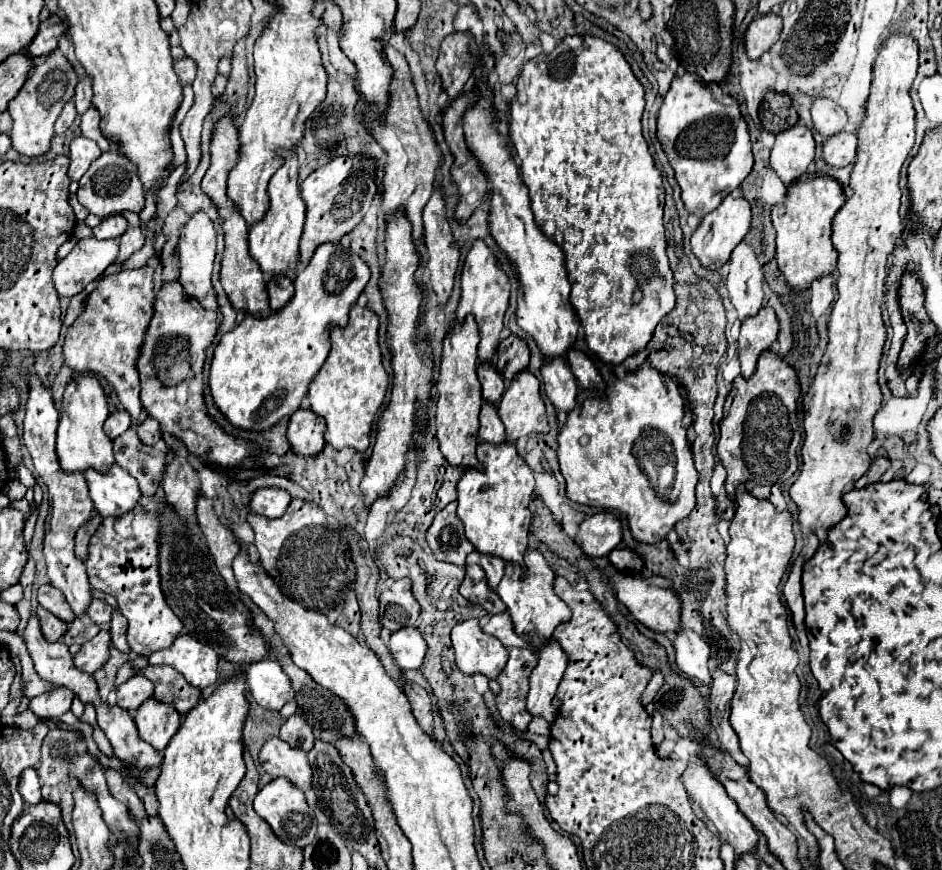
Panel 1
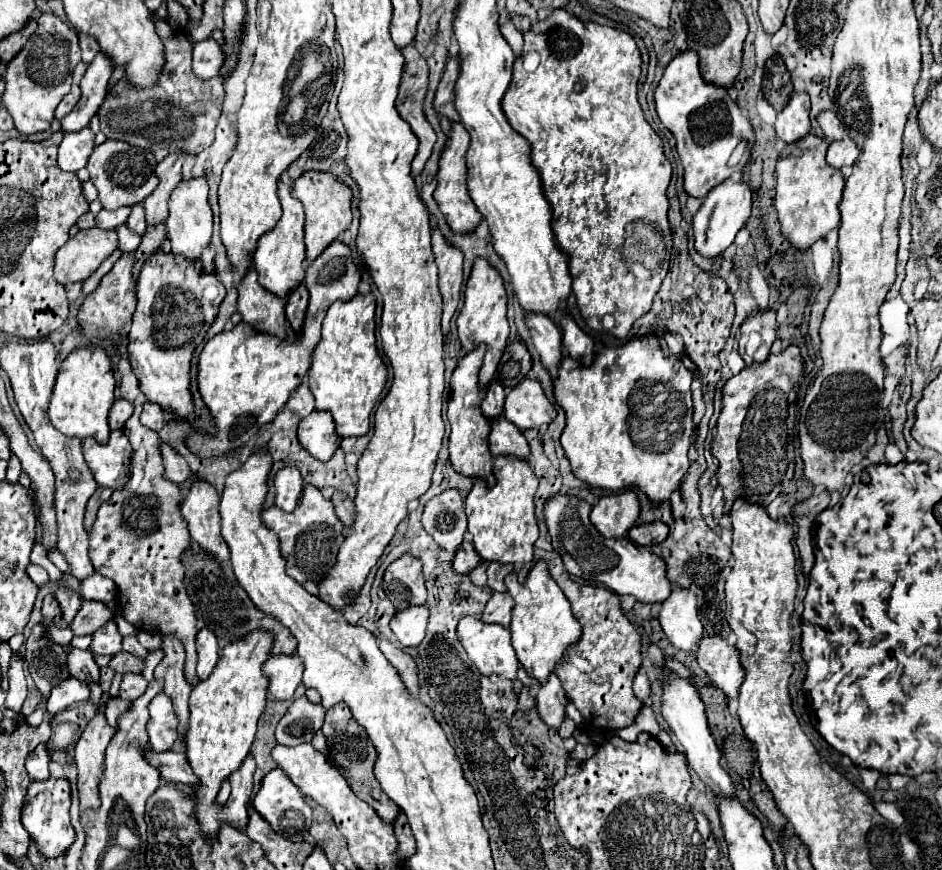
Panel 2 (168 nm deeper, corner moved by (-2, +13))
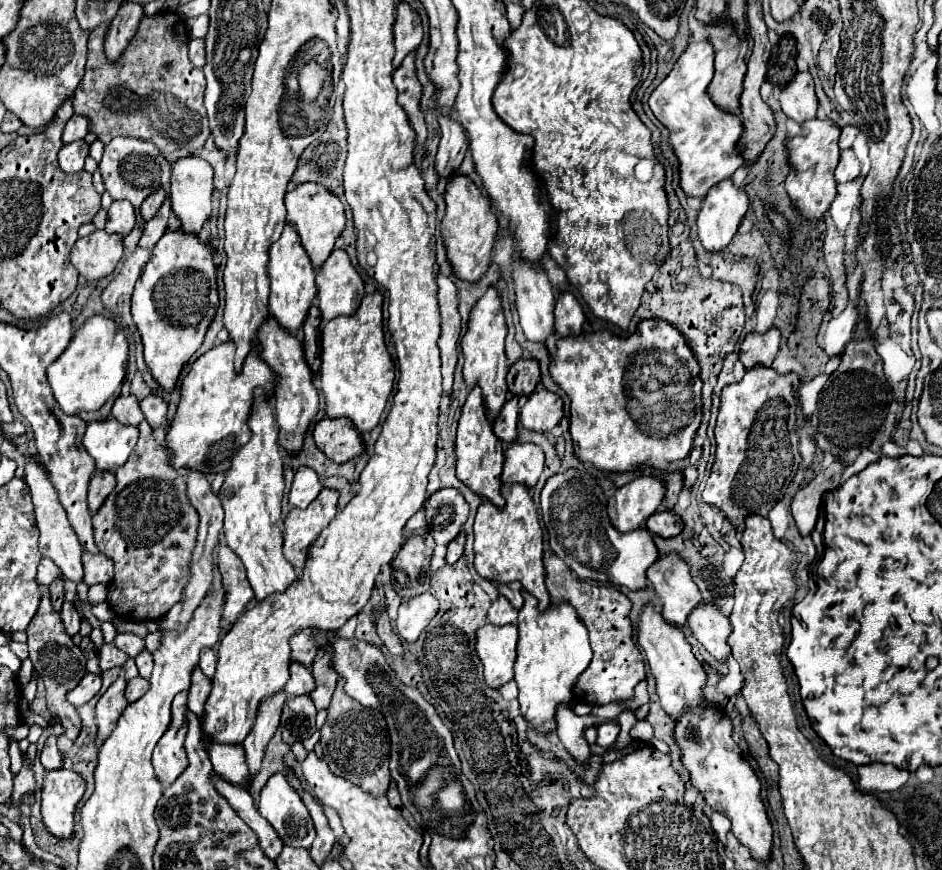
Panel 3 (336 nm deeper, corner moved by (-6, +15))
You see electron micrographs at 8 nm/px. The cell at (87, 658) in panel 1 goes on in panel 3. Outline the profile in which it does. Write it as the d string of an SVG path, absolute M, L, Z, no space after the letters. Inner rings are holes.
M117 634L115 642L113 642L119 650L123 650L127 656L135 658L143 648L145 648L145 640L135 636L135 634Z

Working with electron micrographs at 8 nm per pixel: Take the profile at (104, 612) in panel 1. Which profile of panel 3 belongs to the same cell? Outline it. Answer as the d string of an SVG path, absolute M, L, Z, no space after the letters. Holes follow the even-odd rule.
M83 550L83 566L85 566L85 584L99 584L105 582L109 584L113 580L113 562L109 556L99 554L91 554L87 550Z

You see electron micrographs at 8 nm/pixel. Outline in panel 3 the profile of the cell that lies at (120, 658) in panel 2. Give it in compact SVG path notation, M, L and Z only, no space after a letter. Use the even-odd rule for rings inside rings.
M103 644L97 650L97 656L99 656L99 668L103 672L109 670L109 668L115 668L115 666L123 666L125 660L127 660L127 654L121 652L119 648L115 648L113 644Z

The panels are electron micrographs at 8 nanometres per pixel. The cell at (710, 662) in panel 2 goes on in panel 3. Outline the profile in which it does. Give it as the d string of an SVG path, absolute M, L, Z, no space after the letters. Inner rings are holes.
M701 604L691 612L691 618L687 618L689 628L693 630L693 636L719 660L725 662L725 658L731 654L731 648L727 644L727 638L731 634L731 624L715 604Z

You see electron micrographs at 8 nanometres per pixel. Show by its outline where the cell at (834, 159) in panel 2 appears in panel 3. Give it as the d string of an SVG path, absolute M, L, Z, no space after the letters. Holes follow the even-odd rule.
M843 150L839 166L835 170L835 182L837 184L853 182L859 176L859 172L861 172L861 164L859 164L855 152L853 150Z

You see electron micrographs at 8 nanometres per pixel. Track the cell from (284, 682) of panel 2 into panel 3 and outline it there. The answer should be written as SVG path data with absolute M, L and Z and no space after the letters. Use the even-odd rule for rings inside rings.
M291 662L291 678L285 684L287 696L311 694L311 690L315 690L315 678L311 676L311 670L299 662Z

